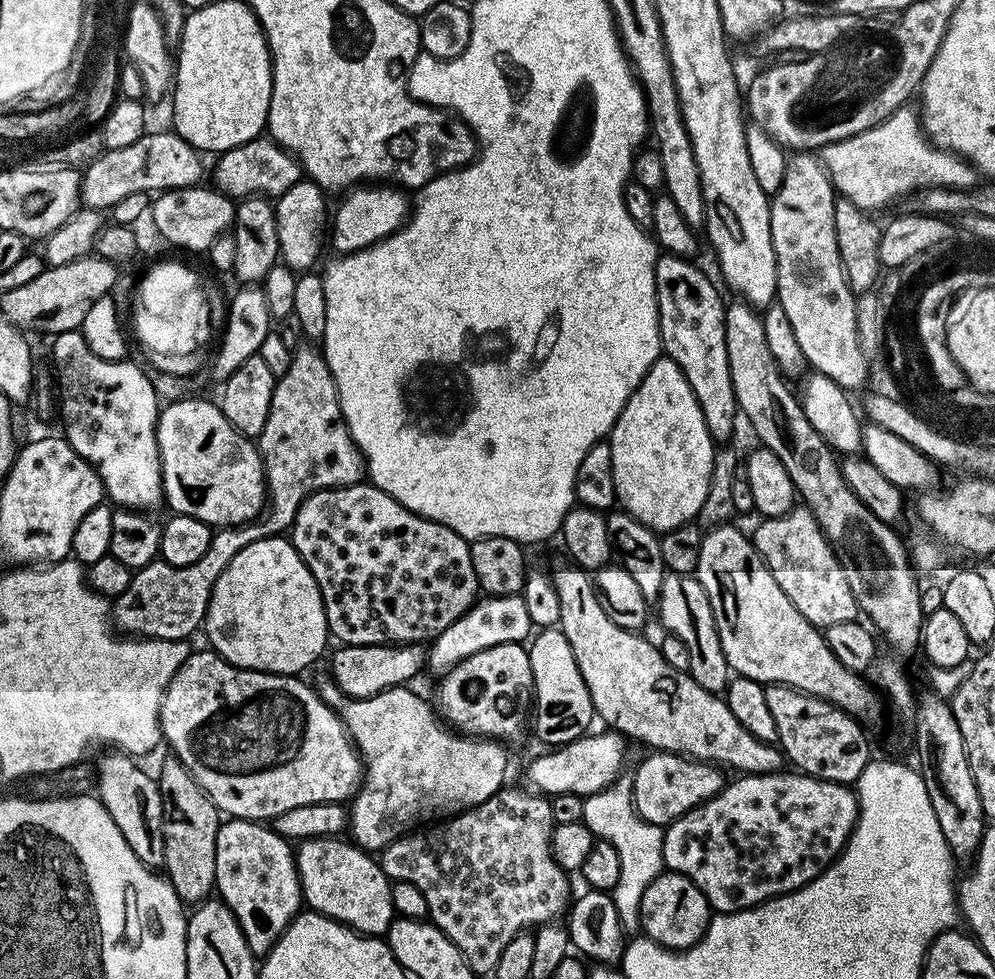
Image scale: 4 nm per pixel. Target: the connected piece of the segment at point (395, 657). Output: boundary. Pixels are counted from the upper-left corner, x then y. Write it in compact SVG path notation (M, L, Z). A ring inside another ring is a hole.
M346 644L337 647L332 656L330 678L345 694L356 700L376 696L387 688L407 685L419 674L426 664L424 644L375 644L374 646L354 646Z

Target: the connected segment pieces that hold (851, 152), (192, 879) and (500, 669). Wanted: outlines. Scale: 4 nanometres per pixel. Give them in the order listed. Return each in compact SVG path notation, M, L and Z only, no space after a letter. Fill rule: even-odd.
M912 106L899 108L886 122L866 130L862 134L854 134L842 142L828 144L819 149L818 159L828 171L832 179L832 187L840 196L850 198L854 206L865 210L884 208L895 200L903 198L907 192L919 193L925 188L970 188L977 183L978 173L971 164L965 162L955 152L937 148L924 134L924 125L920 122L917 109Z
M171 754L165 756L160 764L160 776L158 772L166 842L163 871L180 901L188 906L199 906L213 895L216 887L216 839L222 823L222 813L215 802L204 793L202 786L198 786L198 782L188 773L186 766L182 766L182 762Z
M523 643L518 644L503 644L502 646L494 646L490 650L482 650L478 654L474 654L470 658L466 658L463 660L458 666L454 666L450 669L449 672L443 673L442 679L444 680L440 684L440 704L438 703L438 712L441 717L455 731L470 736L473 738L487 738L490 740L494 740L497 742L509 742L508 740L512 740L516 735L519 734L520 731L524 728L524 723L529 723L530 720L530 709L534 704L534 693L532 691L532 671L530 670L530 658L528 657L528 648L525 647Z

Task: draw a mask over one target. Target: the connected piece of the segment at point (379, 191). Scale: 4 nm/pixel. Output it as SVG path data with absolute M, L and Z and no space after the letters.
M380 182L371 186L357 186L341 200L344 201L334 208L334 215L330 220L332 248L336 254L357 252L385 240L388 236L394 235L410 215L409 193L399 187L385 186Z

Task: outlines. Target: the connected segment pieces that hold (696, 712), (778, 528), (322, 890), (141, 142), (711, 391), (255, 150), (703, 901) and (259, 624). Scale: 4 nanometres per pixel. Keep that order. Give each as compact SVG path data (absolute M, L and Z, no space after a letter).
M565 563L565 568L551 573L554 586L558 590L558 606L560 607L560 631L566 634L566 642L570 642L570 650L574 650L574 662L578 662L578 670L590 690L592 706L597 717L605 720L609 729L615 730L629 741L641 740L649 744L649 749L661 752L675 752L678 756L687 756L694 760L711 762L721 769L733 768L736 774L759 774L762 772L778 772L785 767L786 760L779 747L762 742L730 714L730 706L717 693L702 690L698 682L687 672L674 670L670 662L662 658L659 647L644 637L640 632L622 630L615 622L610 622L606 610L602 610L602 602L598 602L596 588L592 577L583 568L575 564Z
M797 506L784 516L759 522L750 539L756 545L757 554L764 559L764 565L774 574L774 582L782 586L782 594L794 602L798 614L821 630L838 622L856 620L858 609L850 582L846 582L846 574L810 509Z
M321 838L305 840L295 849L296 869L300 875L300 889L304 891L303 903L313 912L321 912L339 924L347 924L356 932L365 936L383 937L394 919L392 910L393 881L380 868L379 859L363 848L344 838Z
M175 131L146 132L130 146L107 149L89 164L81 175L80 198L87 208L96 211L110 210L129 194L146 192L154 194L172 188L189 188L203 180L204 168L201 155L185 142Z
M664 254L657 259L654 286L660 319L660 342L663 355L669 356L682 370L686 382L698 398L706 430L713 441L728 442L736 412L734 386L730 382L730 362L726 358L724 310L726 300L720 297L712 280L691 259Z
M257 138L237 148L231 148L215 157L216 169L212 172L211 183L217 192L225 193L233 198L245 196L263 196L279 198L290 190L302 178L300 163L292 153L280 147L271 138Z
M661 872L658 878L654 878L654 882L650 882L650 886L646 886L646 894L642 894L640 928L647 939L662 948L693 948L704 937L709 919L710 905L702 890L698 890L693 880L677 872Z
M283 535L264 536L258 542L250 542L246 550L238 550L238 554L230 558L226 570L222 570L218 582L214 582L202 628L203 631L208 631L211 651L217 652L223 660L228 660L239 668L249 668L251 672L275 672L278 676L300 674L330 644L318 582L314 582L314 574L310 574L306 562L302 562L291 539Z

